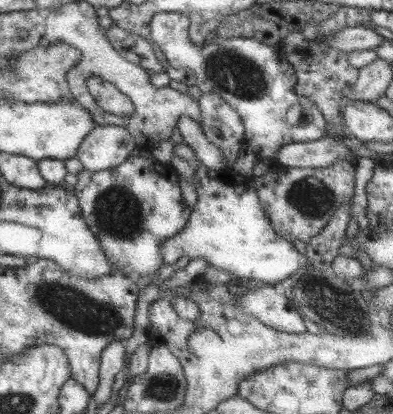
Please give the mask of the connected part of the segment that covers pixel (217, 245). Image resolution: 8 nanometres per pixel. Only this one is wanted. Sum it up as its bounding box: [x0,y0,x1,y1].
[165,165,307,285]

